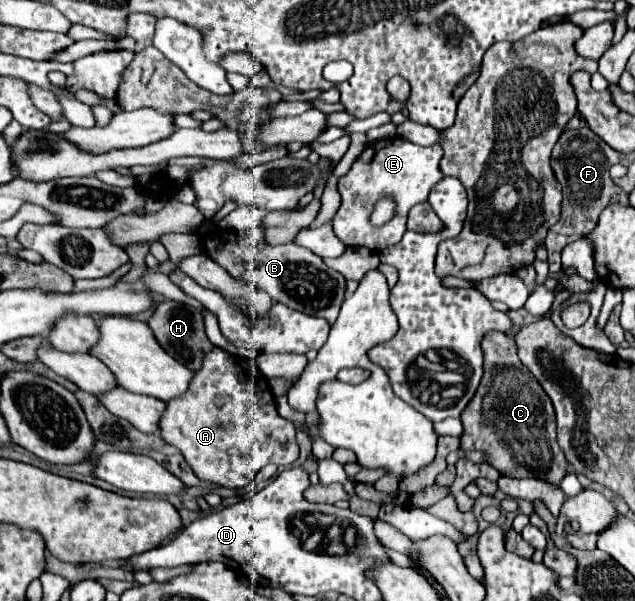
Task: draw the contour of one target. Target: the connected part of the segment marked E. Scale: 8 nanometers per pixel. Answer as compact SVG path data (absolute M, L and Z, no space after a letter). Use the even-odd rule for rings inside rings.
M401 137L369 143L353 163L351 171L339 179L339 193L343 201L341 201L341 209L335 213L333 219L335 235L345 245L355 245L355 247L363 245L371 251L381 251L385 247L399 243L407 231L409 209L415 207L417 203L427 201L431 189L445 177L439 169L441 157L443 157L443 149L439 145L421 147ZM383 195L391 195L395 199L397 213L387 225L375 229L369 225L369 213L373 209L373 203Z

